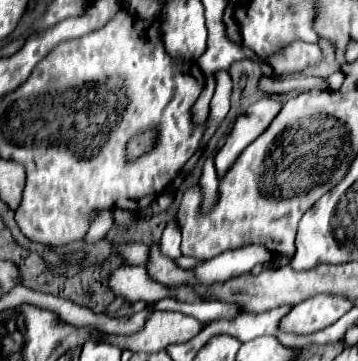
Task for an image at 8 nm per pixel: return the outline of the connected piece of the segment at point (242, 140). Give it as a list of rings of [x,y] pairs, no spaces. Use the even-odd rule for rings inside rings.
[[[260,100],[256,104],[252,104],[246,114],[240,114],[226,138],[226,144],[218,150],[218,154],[214,156],[214,168],[216,168],[217,176],[221,179],[230,166],[236,162],[236,158],[242,154],[242,150],[252,144],[272,122],[272,118],[278,114],[278,110],[282,108],[280,102],[274,100]]]

